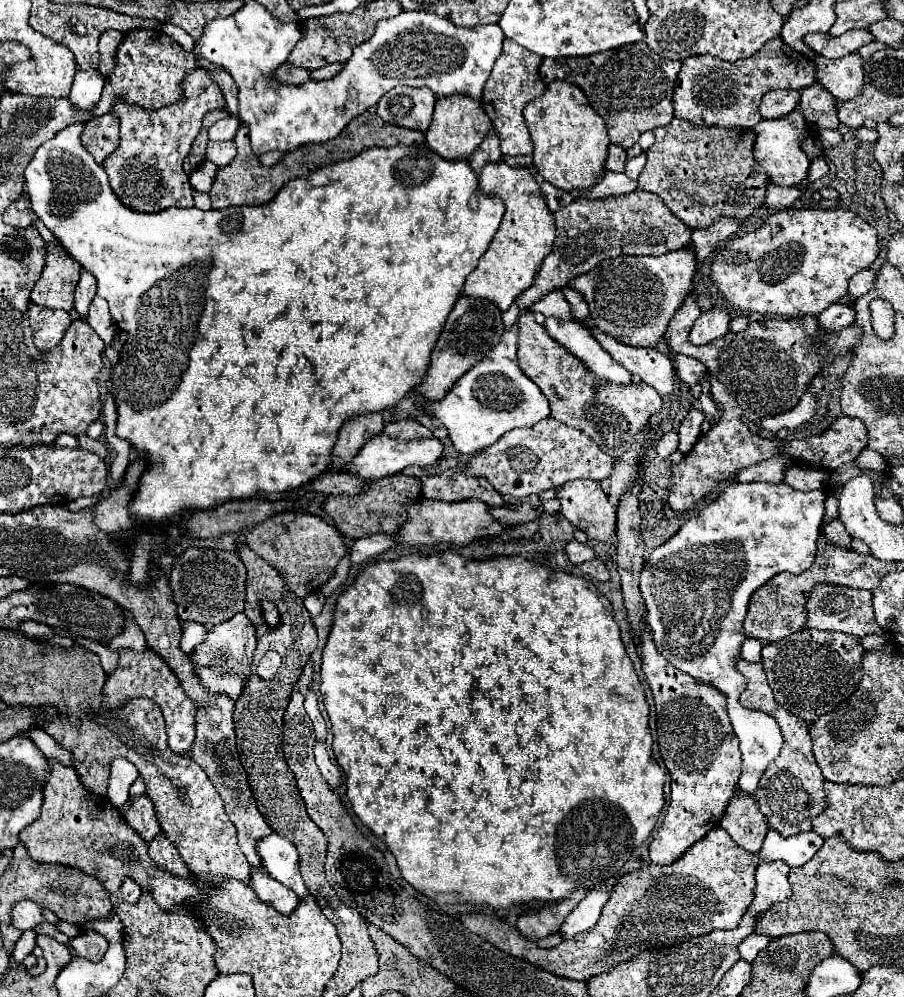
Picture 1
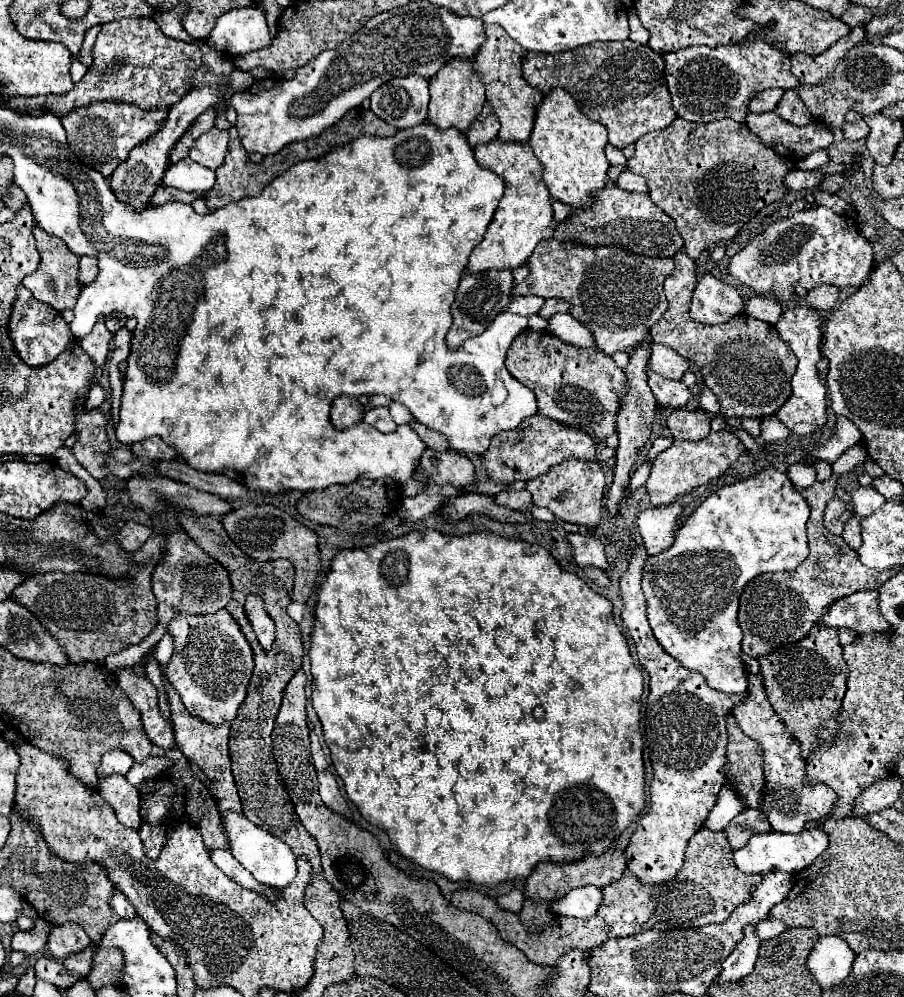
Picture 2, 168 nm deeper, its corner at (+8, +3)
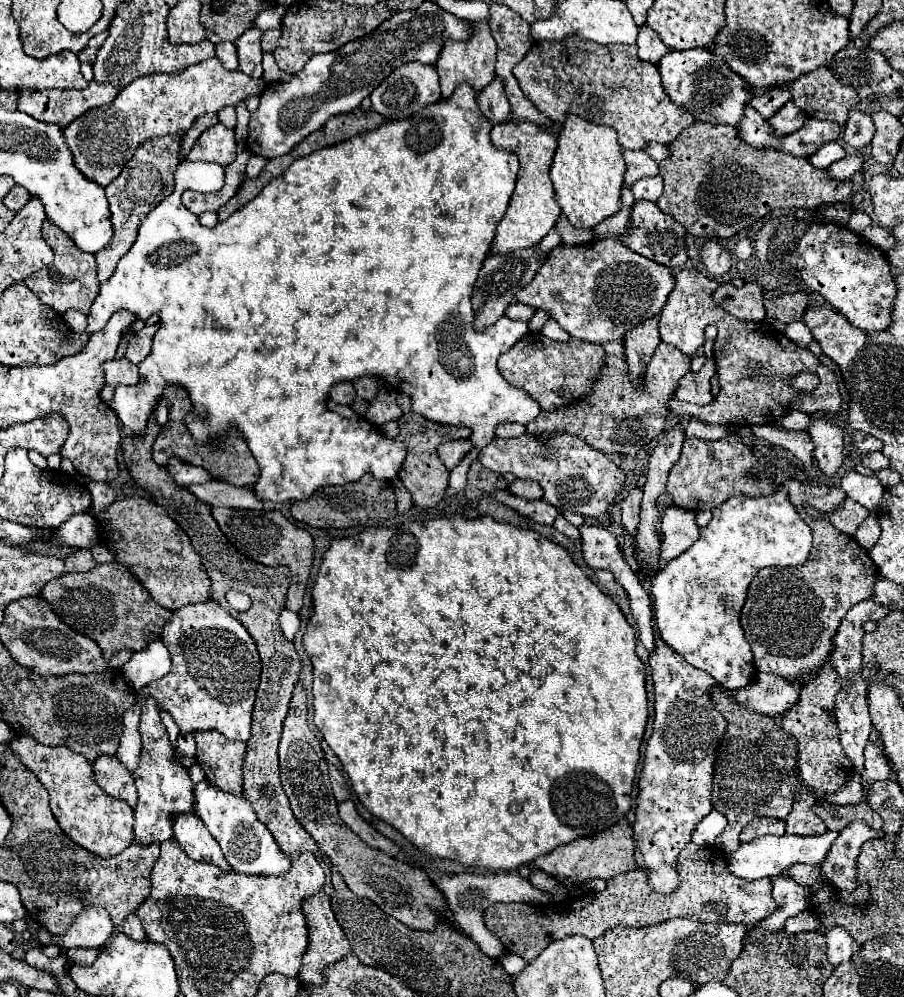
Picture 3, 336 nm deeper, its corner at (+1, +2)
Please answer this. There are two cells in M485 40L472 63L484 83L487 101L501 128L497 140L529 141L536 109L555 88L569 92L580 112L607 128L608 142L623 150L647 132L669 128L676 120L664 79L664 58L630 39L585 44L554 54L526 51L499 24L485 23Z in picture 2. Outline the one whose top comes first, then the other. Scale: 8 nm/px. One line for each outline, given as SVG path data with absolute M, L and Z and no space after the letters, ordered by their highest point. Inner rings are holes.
M485 23L484 33L484 43L473 57L472 63L484 83L487 101L501 124L497 140L529 141L532 129L534 129L536 109L545 96L522 78L522 59L526 56L526 50L510 38L499 24Z
M630 39L585 44L554 54L526 51L522 78L547 96L555 88L569 92L580 112L607 128L608 142L623 150L647 132L669 128L676 120L664 79L664 58L648 45Z

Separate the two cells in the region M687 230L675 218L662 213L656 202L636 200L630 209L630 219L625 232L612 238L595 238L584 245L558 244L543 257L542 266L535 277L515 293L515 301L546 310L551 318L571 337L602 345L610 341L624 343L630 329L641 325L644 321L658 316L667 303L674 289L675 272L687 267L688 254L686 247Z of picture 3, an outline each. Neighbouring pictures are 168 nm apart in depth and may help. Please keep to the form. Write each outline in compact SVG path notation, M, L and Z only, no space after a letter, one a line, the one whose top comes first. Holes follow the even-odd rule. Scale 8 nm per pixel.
M636 200L630 209L630 219L625 232L617 235L617 238L625 247L635 250L635 253L647 257L650 261L660 263L673 270L687 267L688 254L686 247L687 230L678 223L675 218L667 213L662 213L656 202Z
M595 238L584 245L558 244L543 257L542 266L535 277L515 293L515 301L546 310L551 318L571 337L602 345L610 341L624 343L625 336L630 329L641 325L644 321L658 316L667 303L671 291L674 289L675 272L672 267L650 261L625 247L621 241L612 238Z

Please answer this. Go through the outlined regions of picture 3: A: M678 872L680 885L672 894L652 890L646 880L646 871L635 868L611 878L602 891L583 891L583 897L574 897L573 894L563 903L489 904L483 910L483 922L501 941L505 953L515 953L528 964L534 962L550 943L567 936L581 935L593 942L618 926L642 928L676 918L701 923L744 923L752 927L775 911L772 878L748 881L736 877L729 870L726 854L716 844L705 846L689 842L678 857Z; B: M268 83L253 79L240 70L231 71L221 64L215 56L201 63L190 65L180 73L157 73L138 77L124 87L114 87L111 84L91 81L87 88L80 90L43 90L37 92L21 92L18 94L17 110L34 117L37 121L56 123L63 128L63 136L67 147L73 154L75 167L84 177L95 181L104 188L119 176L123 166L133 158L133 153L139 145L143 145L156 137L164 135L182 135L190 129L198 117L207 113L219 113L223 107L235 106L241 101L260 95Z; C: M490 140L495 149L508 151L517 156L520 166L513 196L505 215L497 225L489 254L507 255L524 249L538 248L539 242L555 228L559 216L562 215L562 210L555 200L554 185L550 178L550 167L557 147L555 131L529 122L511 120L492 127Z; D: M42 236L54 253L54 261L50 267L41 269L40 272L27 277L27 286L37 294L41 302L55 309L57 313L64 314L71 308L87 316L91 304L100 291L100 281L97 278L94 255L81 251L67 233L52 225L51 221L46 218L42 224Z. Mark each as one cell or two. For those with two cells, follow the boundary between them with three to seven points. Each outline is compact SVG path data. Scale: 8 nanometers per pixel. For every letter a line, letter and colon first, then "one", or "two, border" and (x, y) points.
A: one
B: two, border (120, 89), (113, 100), (105, 105), (89, 108), (63, 128)
C: one
D: one

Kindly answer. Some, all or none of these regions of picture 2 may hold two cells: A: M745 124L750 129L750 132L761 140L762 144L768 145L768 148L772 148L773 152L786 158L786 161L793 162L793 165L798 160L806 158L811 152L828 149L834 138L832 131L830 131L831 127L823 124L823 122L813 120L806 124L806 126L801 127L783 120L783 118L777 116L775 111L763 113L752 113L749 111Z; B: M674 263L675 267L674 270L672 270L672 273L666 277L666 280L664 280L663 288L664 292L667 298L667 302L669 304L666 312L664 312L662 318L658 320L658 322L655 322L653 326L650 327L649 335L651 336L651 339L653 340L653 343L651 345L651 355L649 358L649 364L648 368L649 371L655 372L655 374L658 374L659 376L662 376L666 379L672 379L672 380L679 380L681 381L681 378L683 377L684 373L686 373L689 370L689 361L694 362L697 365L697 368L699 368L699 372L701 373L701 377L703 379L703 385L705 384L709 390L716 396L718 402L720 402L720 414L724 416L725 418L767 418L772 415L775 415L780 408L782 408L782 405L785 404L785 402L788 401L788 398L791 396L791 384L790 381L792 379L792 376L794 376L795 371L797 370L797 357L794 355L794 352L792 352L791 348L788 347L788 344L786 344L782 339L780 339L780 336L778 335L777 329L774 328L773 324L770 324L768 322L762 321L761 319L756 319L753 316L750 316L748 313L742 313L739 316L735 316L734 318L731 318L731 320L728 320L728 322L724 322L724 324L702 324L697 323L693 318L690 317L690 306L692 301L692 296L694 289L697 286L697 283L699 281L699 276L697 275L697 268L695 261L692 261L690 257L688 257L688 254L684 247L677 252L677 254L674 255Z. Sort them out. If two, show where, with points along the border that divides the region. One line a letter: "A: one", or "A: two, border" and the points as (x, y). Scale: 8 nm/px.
A: one
B: two, border (653, 343), (658, 342), (668, 345), (688, 361)

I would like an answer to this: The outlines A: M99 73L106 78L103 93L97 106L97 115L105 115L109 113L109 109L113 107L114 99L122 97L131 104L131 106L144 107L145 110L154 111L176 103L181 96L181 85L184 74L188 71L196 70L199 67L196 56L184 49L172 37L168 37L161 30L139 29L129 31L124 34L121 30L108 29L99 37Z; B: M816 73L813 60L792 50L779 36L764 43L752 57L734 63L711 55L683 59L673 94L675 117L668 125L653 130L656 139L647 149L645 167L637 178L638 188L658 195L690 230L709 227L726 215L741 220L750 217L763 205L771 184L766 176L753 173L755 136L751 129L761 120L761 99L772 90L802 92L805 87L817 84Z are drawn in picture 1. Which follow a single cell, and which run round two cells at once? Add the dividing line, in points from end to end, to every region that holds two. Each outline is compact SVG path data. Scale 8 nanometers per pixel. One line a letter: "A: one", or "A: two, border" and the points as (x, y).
A: two, border (125, 34), (116, 47), (116, 63), (107, 78)
B: two, border (675, 116), (696, 126), (716, 125), (750, 129)

